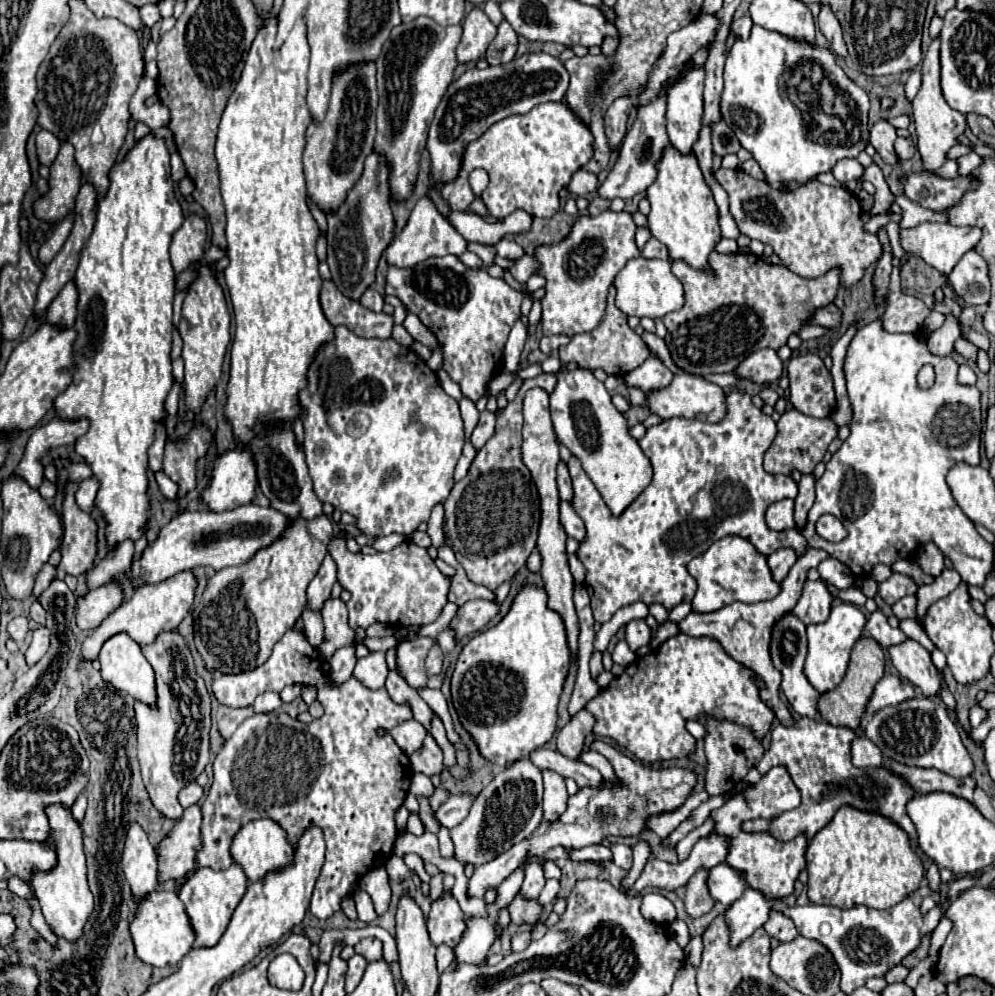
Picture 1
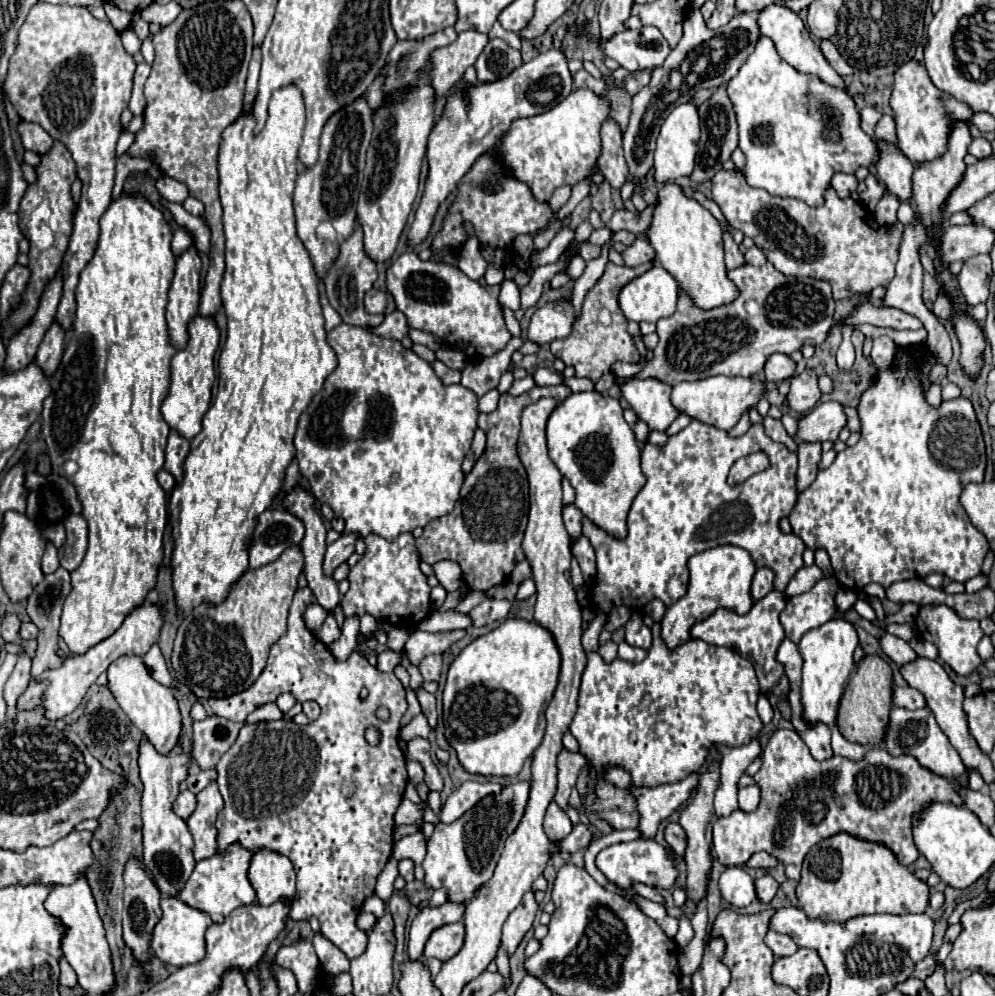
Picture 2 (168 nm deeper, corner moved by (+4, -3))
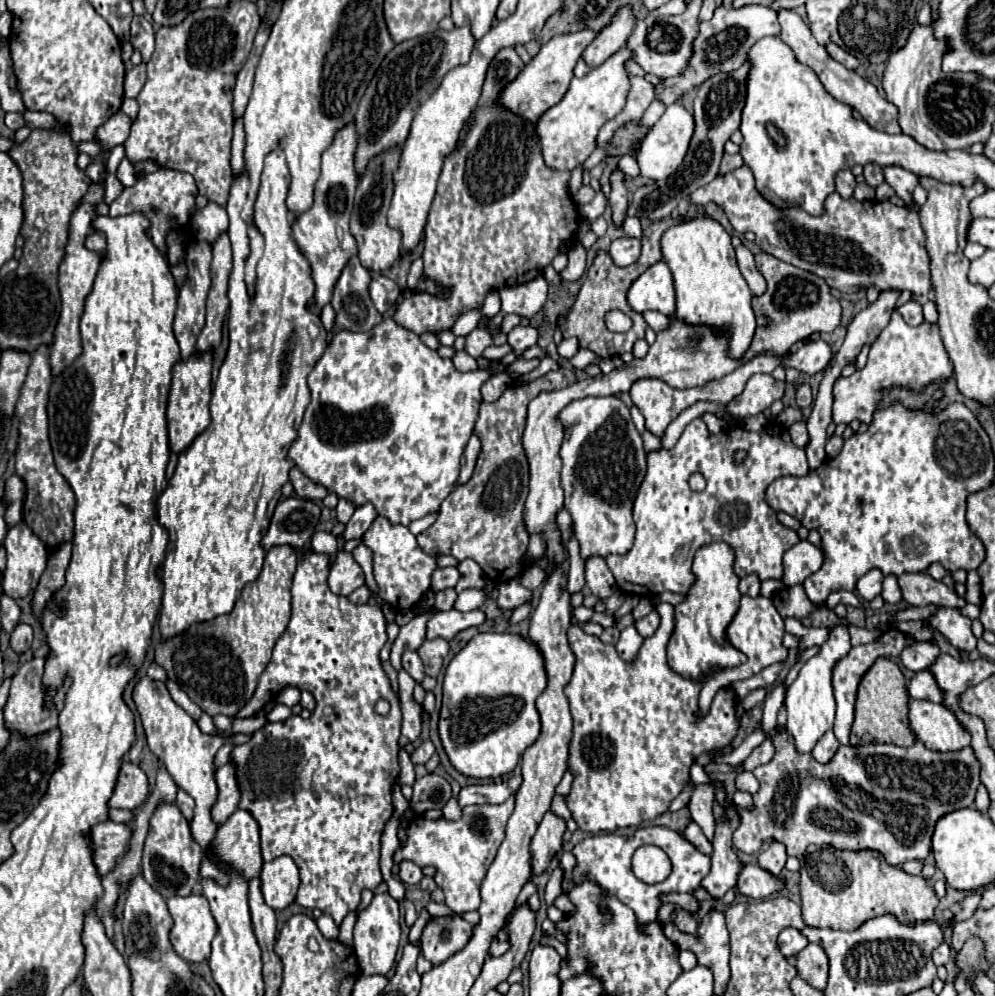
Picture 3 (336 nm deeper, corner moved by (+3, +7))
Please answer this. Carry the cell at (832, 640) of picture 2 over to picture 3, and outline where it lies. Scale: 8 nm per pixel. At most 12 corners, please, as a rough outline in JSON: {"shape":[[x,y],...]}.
{"shape":[[846,624],[804,662],[784,706],[798,752],[834,722],[832,668],[850,652]]}

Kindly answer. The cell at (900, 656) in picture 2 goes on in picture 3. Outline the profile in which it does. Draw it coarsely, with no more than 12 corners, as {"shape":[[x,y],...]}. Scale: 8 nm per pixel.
{"shape":[[914,642],[900,654],[902,664],[920,672],[938,656],[938,646]]}

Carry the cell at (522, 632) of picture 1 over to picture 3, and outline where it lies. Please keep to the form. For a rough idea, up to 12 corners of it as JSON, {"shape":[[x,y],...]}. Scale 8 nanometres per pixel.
{"shape":[[478,632],[448,664],[440,738],[472,778],[540,736],[540,648]]}

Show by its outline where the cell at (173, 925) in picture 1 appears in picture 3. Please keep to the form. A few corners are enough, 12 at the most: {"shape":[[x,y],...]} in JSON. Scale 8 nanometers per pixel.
{"shape":[[168,898],[170,942],[186,962],[204,962],[216,936],[208,900]]}

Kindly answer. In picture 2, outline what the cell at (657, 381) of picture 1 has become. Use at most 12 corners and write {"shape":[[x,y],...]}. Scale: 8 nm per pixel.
{"shape":[[629,380],[623,398],[651,430],[665,432],[681,414],[671,386]]}

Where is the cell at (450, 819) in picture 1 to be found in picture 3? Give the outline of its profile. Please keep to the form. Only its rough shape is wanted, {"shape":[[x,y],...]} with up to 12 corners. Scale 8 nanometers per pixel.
{"shape":[[520,776],[470,784],[458,804],[502,804],[520,786]]}

